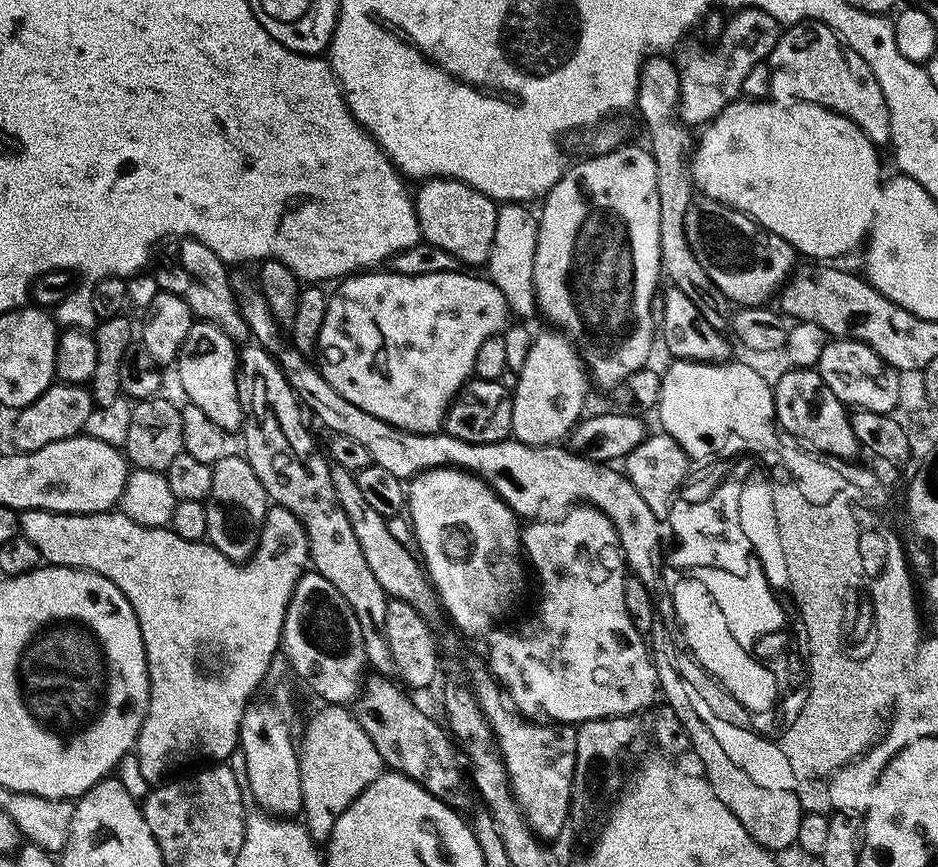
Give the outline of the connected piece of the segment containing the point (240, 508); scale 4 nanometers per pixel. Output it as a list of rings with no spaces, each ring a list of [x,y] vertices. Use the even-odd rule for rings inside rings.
[[[229,454],[222,458],[213,468],[214,486],[206,507],[206,540],[226,558],[235,564],[243,564],[251,560],[256,553],[257,541],[253,539],[264,527],[268,517],[270,501],[262,482],[258,482],[258,474],[254,474],[254,466],[243,455]]]

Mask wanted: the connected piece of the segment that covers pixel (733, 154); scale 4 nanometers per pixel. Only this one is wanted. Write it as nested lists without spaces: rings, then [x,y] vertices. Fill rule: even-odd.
[[[741,98],[725,110],[717,120],[712,121],[703,129],[704,137],[699,137],[696,145],[696,154],[692,157],[692,178],[701,193],[707,199],[716,200],[747,216],[751,216],[756,223],[766,230],[778,234],[786,242],[790,242],[792,249],[801,257],[809,256],[812,260],[820,262],[840,262],[843,256],[856,252],[865,247],[866,241],[872,235],[876,226],[876,216],[880,213],[882,203],[882,179],[880,180],[880,156],[877,145],[870,142],[870,138],[852,120],[839,116],[828,108],[817,104],[793,103],[789,106],[784,102],[765,102],[763,100],[750,100]]]

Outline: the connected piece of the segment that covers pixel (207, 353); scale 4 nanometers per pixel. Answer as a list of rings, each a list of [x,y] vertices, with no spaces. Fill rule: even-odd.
[[[196,322],[185,340],[182,356],[178,367],[187,403],[200,407],[224,432],[239,433],[246,419],[246,400],[240,386],[237,341],[231,340],[218,326]]]

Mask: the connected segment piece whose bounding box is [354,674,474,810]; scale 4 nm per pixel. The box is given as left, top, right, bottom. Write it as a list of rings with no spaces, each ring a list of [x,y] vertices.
[[[379,674],[365,683],[365,691],[357,701],[354,715],[366,734],[374,742],[378,754],[393,772],[418,782],[434,798],[457,810],[471,809],[473,789],[464,782],[466,774],[460,770],[456,758],[457,745],[447,729],[443,728],[409,698],[409,693],[393,679]]]

